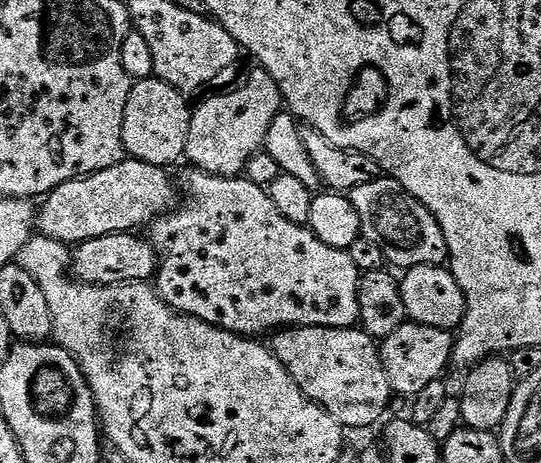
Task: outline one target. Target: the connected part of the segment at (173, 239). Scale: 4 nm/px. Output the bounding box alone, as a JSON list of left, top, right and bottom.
[149,170,361,337]

